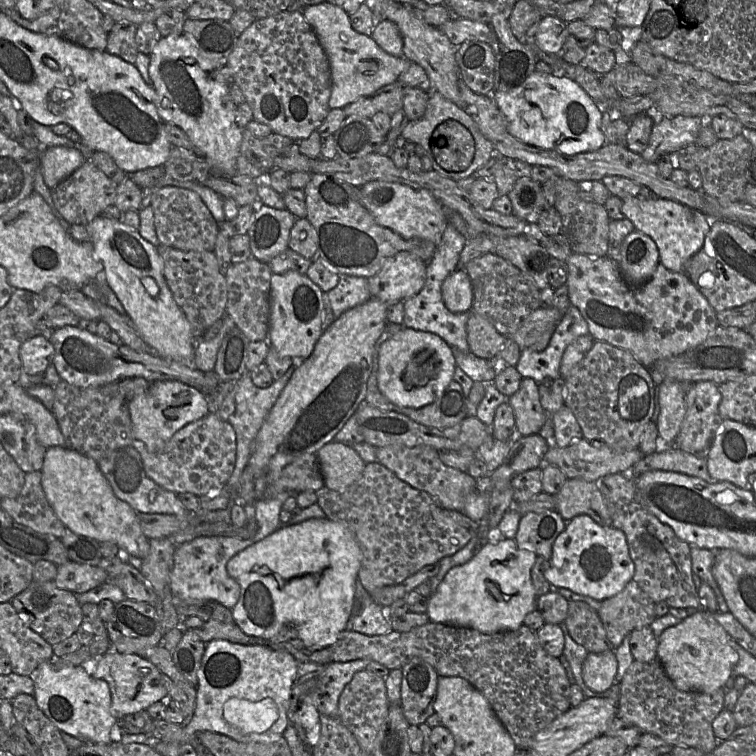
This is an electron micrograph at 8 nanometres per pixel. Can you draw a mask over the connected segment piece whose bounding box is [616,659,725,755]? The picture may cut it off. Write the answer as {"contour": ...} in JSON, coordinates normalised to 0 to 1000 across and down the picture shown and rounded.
{"contour":[[[840,874],[820,903],[816,948],[843,960],[851,970],[865,971],[890,988],[918,988],[933,999],[951,984],[942,956],[958,938],[959,911],[934,918],[901,914],[881,892],[874,876]]]}

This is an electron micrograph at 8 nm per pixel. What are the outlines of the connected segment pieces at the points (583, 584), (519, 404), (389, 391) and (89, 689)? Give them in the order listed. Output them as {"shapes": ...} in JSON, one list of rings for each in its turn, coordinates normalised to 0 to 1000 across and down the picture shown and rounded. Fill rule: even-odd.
{"shapes":[[[[765,681],[749,690],[747,701],[731,720],[728,750],[720,757],[722,767],[733,776],[749,778],[795,796],[820,784],[837,767],[840,758],[827,705],[811,696],[795,696],[778,681]]],[[[690,500],[687,515],[671,529],[681,549],[683,574],[713,574],[722,557],[722,546],[714,533],[712,507],[702,500]]],[[[533,433],[511,450],[500,471],[499,505],[504,520],[519,533],[542,540],[557,540],[571,533],[577,520],[599,501],[603,488],[601,464],[579,443]]],[[[70,873],[56,876],[40,893],[45,902],[44,922],[52,938],[78,964],[123,984],[151,980],[156,951],[148,943],[144,906],[120,894],[108,881],[74,880]]]]}

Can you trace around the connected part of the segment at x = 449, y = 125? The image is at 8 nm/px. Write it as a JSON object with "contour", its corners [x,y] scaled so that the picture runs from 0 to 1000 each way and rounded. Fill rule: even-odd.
{"contour":[[[587,160],[569,181],[577,214],[593,228],[611,228],[623,217],[630,198],[622,171],[604,160]]]}

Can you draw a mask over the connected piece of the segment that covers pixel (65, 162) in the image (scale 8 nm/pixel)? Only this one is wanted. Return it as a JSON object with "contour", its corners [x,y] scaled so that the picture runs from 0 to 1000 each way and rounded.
{"contour":[[[99,193],[61,194],[53,206],[60,245],[69,250],[91,234],[111,214],[110,202]]]}

